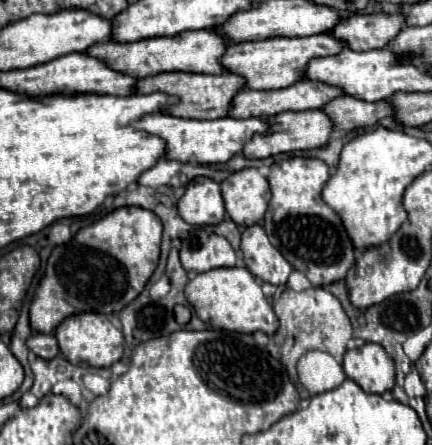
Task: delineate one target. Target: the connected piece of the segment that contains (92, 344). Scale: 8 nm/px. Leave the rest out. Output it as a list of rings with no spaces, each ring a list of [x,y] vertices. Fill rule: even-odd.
[[[77,313],[67,317],[55,331],[61,353],[75,365],[85,363],[89,367],[111,367],[123,357],[123,333],[115,327],[107,315],[99,313]]]

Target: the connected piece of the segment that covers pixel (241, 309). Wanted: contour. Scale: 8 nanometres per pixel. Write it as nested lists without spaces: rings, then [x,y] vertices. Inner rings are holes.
[[[219,267],[193,277],[185,287],[187,301],[195,307],[201,321],[211,323],[213,327],[221,327],[237,333],[255,333],[263,331],[273,335],[279,327],[279,321],[273,313],[271,303],[265,299],[261,285],[245,267]]]

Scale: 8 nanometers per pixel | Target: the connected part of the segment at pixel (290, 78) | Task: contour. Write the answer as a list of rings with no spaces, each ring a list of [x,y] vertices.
[[[327,33],[311,37],[273,37],[263,41],[241,41],[227,47],[227,53],[223,55],[223,65],[227,65],[227,71],[243,73],[243,77],[247,77],[249,89],[283,89],[305,77],[311,59],[337,55],[345,47],[345,41],[335,39]]]

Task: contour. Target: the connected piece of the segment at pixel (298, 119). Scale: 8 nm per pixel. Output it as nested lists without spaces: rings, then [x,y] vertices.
[[[323,109],[315,111],[285,111],[275,117],[279,121],[279,129],[271,129],[267,137],[255,137],[247,149],[243,149],[243,155],[249,159],[265,159],[273,157],[279,153],[289,153],[289,151],[305,151],[305,149],[321,149],[329,143],[331,133],[333,133],[333,121]]]

